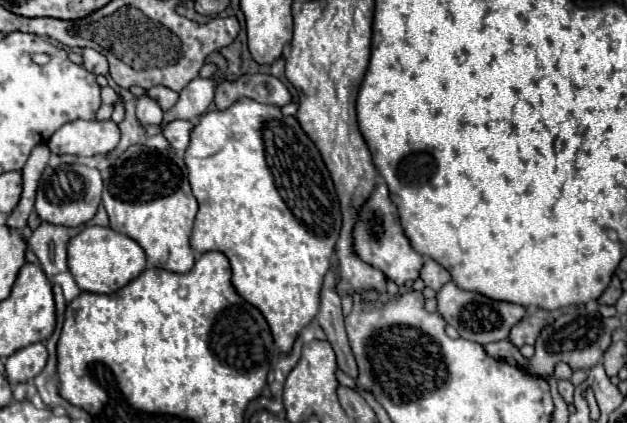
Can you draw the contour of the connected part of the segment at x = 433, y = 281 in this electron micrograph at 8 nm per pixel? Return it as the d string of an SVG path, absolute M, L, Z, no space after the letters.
M425 259L425 265L421 267L419 277L423 279L423 283L435 291L439 291L439 287L443 287L443 283L451 281L451 275L447 269L443 269L437 261L433 259Z

